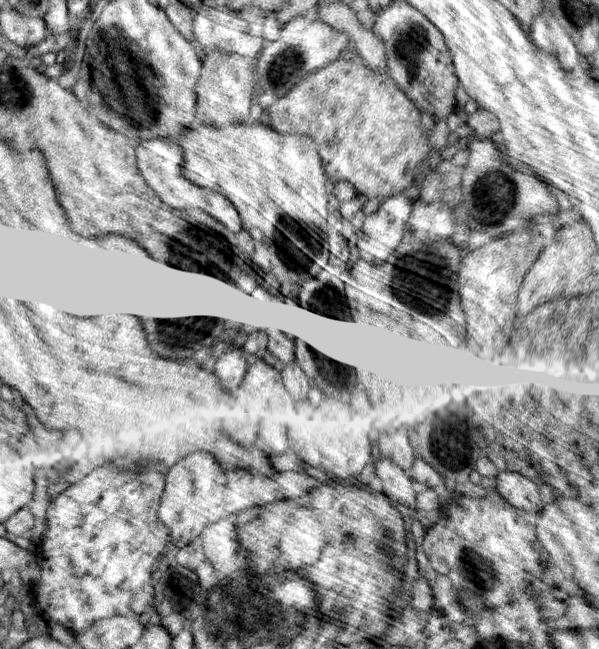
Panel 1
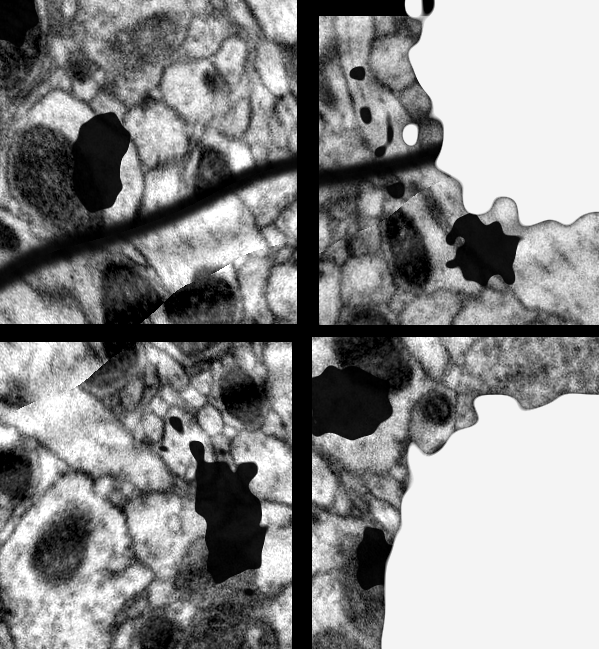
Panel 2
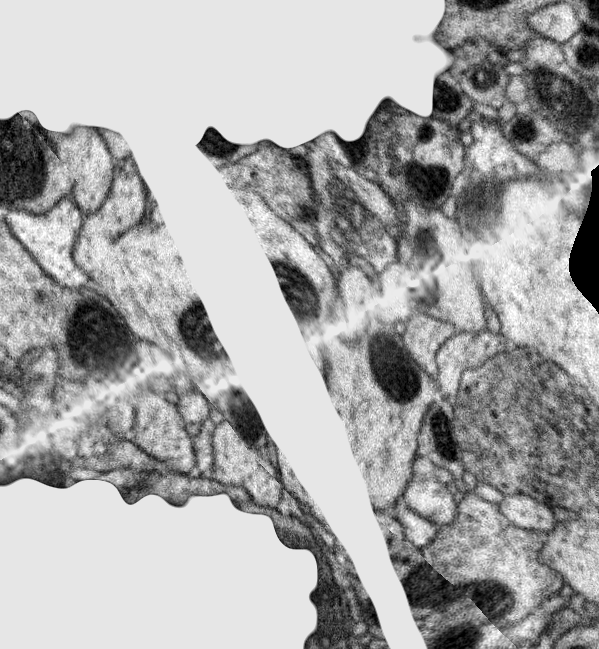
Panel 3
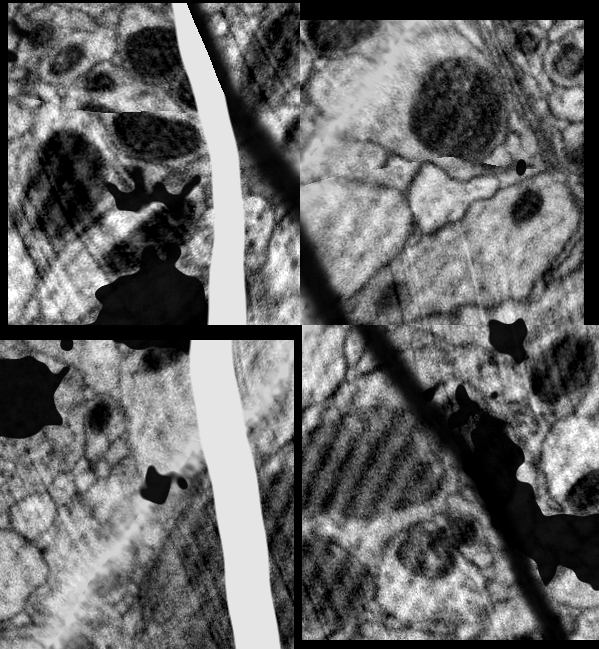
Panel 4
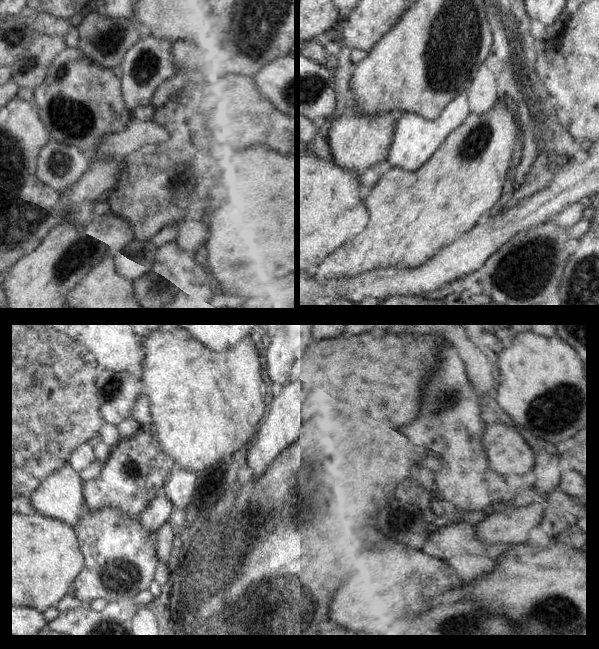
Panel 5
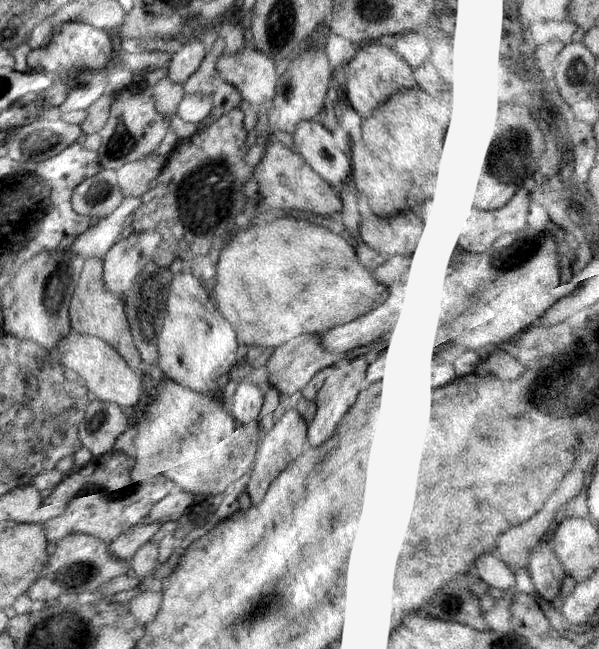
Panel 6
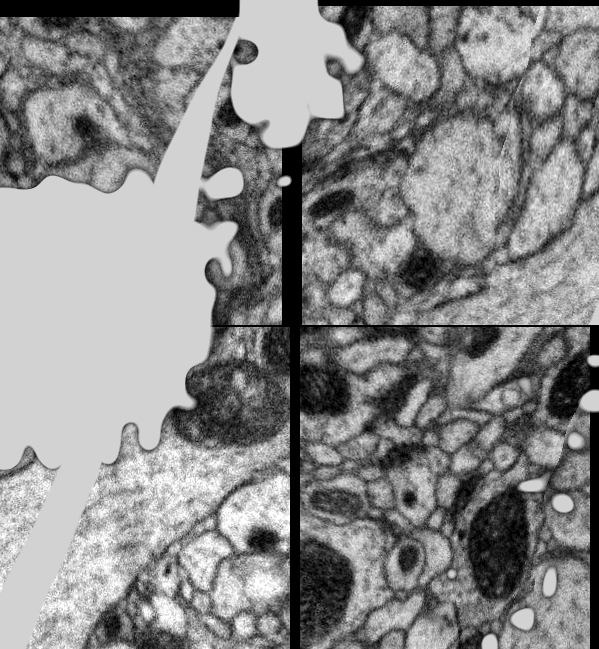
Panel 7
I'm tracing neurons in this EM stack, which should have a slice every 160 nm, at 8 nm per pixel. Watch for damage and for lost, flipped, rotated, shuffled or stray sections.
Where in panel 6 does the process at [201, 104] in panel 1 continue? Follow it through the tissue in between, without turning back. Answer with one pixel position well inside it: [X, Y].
[405, 236]

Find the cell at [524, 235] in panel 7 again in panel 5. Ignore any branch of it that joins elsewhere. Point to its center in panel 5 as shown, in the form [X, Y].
[293, 412]

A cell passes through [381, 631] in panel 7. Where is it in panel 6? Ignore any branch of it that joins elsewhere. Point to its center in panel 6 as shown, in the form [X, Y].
[95, 244]

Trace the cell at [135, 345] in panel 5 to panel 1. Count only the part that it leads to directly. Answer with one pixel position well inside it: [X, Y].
[568, 260]

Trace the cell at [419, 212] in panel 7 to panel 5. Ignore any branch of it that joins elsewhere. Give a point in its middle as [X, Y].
[208, 400]

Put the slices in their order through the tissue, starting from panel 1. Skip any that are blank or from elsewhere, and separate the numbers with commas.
1, 2, 3, 4, 5, 6, 7

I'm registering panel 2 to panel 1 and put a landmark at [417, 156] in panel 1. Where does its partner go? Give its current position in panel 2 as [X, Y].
[373, 197]

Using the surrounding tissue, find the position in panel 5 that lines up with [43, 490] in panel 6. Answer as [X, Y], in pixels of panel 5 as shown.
[80, 472]

